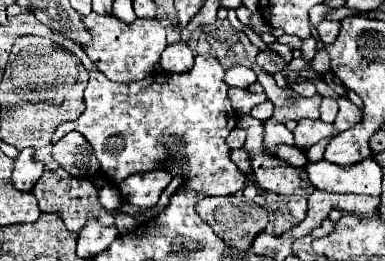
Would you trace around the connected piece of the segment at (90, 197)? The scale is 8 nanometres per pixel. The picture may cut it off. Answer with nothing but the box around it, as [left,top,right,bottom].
[31,169,113,235]

